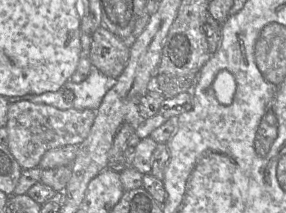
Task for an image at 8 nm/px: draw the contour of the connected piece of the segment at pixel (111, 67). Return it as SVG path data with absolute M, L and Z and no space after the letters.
M103 26L93 33L89 58L92 65L104 75L117 79L123 72L129 55L129 41L123 41Z

